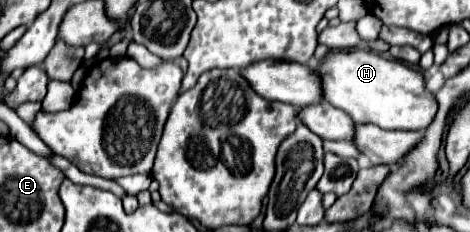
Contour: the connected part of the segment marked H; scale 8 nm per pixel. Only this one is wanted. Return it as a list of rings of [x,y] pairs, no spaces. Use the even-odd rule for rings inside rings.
[[[373,50],[331,52],[317,68],[325,100],[345,110],[357,124],[377,124],[387,130],[425,130],[435,120],[439,106],[435,94],[425,88],[419,68],[385,58]]]

